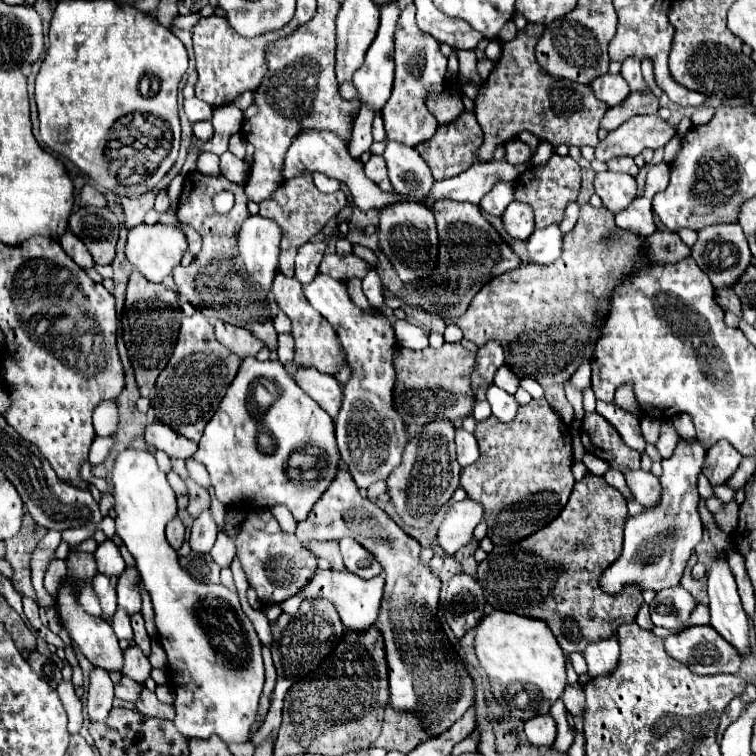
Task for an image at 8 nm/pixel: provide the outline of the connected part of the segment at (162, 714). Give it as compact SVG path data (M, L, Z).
M144 689L142 695L136 701L136 709L148 717L160 717L160 719L174 719L174 705L160 703L154 695L154 691Z

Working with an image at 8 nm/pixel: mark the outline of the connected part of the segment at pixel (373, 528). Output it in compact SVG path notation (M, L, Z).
M340 469L328 491L314 505L304 523L298 523L296 537L310 539L342 539L352 537L368 549L384 567L386 587L376 627L384 637L388 673L390 673L390 705L396 711L420 715L424 731L438 737L448 731L468 707L474 703L474 681L464 661L448 641L438 623L438 601L442 581L420 559L420 543L408 537L376 503L358 493L350 473Z

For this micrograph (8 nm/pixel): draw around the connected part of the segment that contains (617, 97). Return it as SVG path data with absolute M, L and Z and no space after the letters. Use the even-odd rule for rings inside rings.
M602 75L596 81L592 81L592 89L600 101L604 101L608 107L620 105L628 95L628 83L620 75Z

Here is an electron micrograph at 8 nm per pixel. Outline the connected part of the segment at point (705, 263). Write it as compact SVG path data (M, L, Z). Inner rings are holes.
M730 223L730 225L710 225L698 231L698 239L692 247L692 257L694 261L700 265L700 269L710 277L712 285L718 289L726 289L732 287L740 275L746 271L746 267L752 261L746 237L740 229L738 223ZM716 255L718 255L718 263L716 263Z

